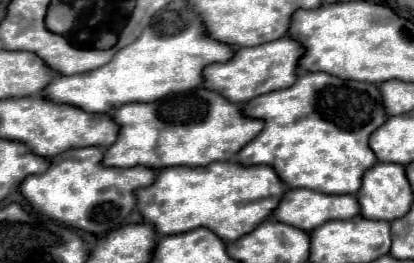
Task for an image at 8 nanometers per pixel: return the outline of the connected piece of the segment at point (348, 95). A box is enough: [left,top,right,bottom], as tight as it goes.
[238,72,386,194]

